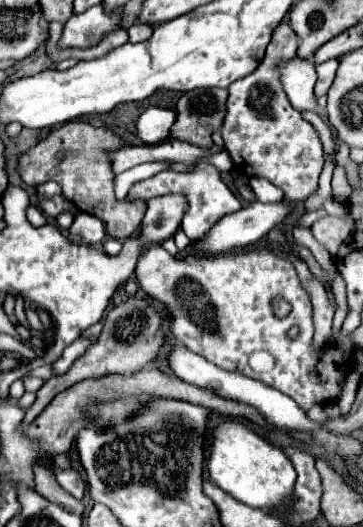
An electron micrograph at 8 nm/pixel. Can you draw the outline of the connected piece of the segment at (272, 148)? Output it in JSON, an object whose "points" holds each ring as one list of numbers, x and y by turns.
{"points":[[282,21,274,29,266,57,258,65,258,71,230,85,228,113,220,133,238,173,246,177,264,177,284,191,284,201,304,203,318,191,318,177,324,167,324,151,316,129,290,105,278,79,278,61,294,57,296,51,298,37,294,35,294,29]]}

